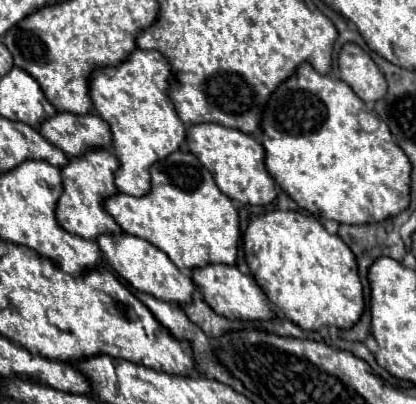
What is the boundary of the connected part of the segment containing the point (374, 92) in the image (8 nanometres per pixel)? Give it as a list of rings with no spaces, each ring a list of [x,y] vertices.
[[[345,43],[339,51],[337,65],[341,81],[345,81],[365,103],[373,103],[387,93],[383,73],[359,45]]]

